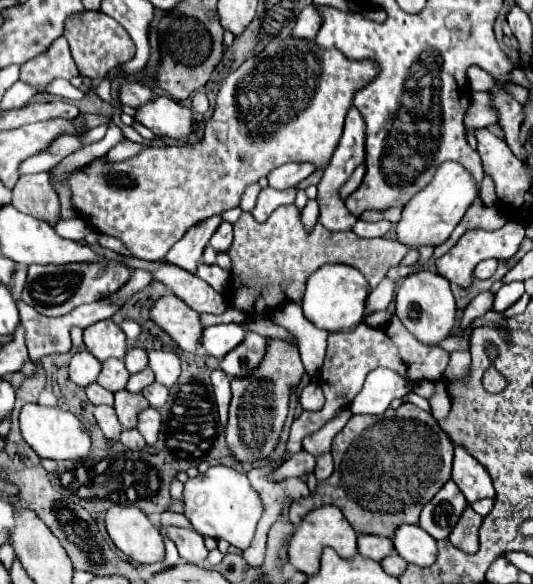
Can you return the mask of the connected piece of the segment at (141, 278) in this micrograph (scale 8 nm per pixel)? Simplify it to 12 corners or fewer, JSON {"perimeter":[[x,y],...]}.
{"perimeter":[[136,269],[116,295],[108,299],[130,299],[150,285],[152,271]]}

